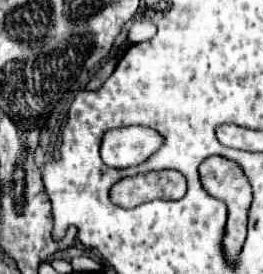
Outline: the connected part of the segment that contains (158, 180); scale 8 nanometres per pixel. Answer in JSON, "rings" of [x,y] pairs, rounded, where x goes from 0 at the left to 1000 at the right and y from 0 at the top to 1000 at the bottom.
{"rings":[[[673,620],[570,624],[468,650],[418,693],[418,726],[468,759],[513,759],[529,745],[612,723],[688,730],[711,701],[711,657]]]}

